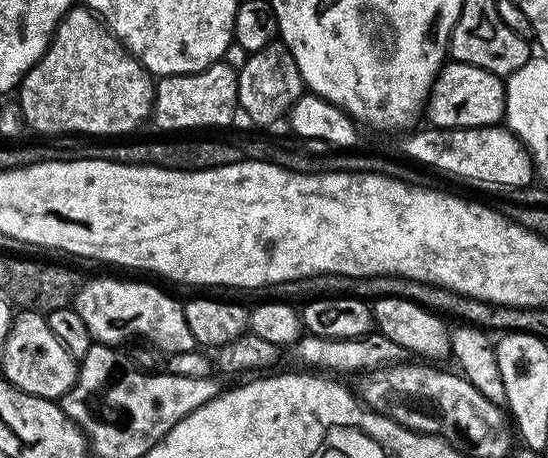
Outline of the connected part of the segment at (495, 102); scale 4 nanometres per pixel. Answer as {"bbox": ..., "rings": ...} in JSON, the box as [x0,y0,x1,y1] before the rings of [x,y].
{"bbox":[424,62,506,129],"rings":[[[447,62],[436,81],[430,86],[430,97],[424,108],[425,118],[431,119],[438,129],[453,129],[455,127],[493,127],[503,122],[506,114],[506,85],[503,76],[492,73],[488,69],[480,69],[467,63]]]}

